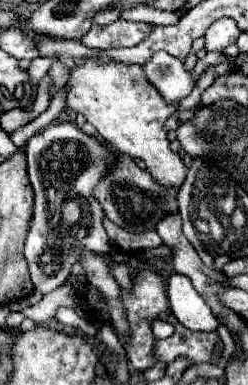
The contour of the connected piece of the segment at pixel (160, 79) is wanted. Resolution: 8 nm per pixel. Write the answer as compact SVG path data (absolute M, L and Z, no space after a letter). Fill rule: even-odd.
M153 54L151 62L143 66L147 78L157 86L167 102L179 102L191 94L195 82L191 82L191 72L185 70L183 62L171 58L169 54Z

